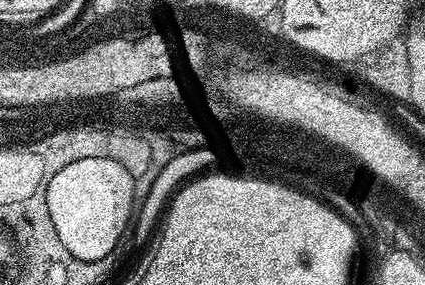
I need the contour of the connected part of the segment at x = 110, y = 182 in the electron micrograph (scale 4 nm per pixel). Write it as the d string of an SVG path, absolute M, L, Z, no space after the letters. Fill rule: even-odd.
M93 157L69 163L51 179L46 189L51 223L55 225L64 251L79 260L99 260L112 254L125 228L130 228L135 179L115 159Z

